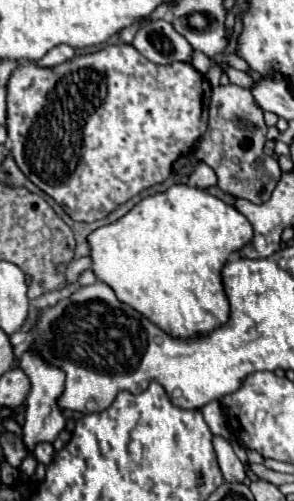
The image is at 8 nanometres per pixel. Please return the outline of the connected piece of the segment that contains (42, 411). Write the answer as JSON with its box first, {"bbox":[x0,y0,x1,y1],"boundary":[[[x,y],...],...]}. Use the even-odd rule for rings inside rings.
{"bbox":[20,351,66,453],"boundary":[[[34,351],[24,353],[20,367],[26,371],[26,375],[32,383],[32,389],[26,399],[26,405],[28,405],[26,423],[22,427],[22,441],[28,449],[28,453],[32,453],[38,443],[52,443],[58,437],[58,433],[64,429],[64,417],[62,417],[62,411],[58,409],[56,401],[58,401],[58,395],[62,395],[62,391],[64,391],[66,375],[62,371],[58,371],[56,367],[42,363],[42,359],[38,359],[38,355],[34,355]]]}

